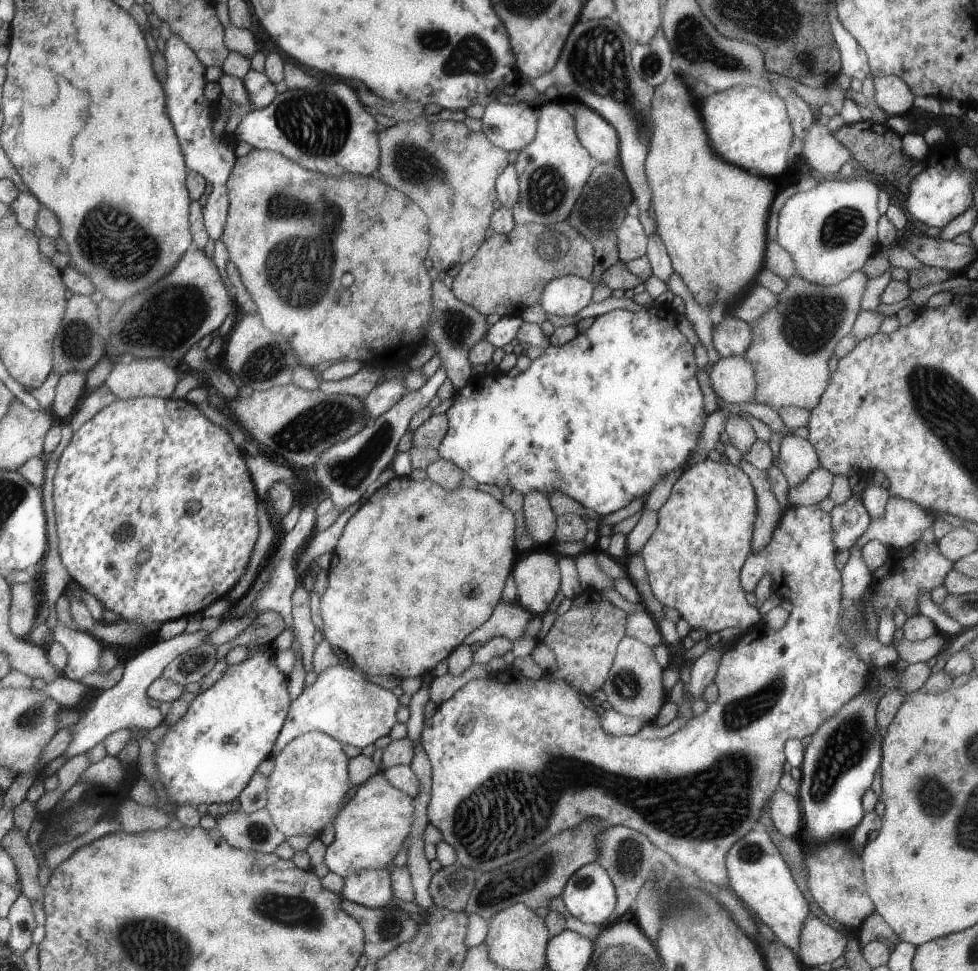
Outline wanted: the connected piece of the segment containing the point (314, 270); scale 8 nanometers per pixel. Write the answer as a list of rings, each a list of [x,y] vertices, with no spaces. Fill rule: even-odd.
[[[265,148],[254,149],[245,156],[241,156],[235,162],[227,186],[230,194],[230,206],[222,241],[228,250],[230,263],[238,268],[243,284],[256,303],[259,315],[262,316],[263,325],[268,330],[280,334],[290,343],[299,360],[298,364],[315,370],[320,362],[330,362],[330,360],[332,362],[334,360],[357,360],[363,364],[374,364],[374,362],[390,364],[390,360],[393,360],[395,364],[408,362],[413,351],[422,346],[427,334],[429,319],[433,314],[432,280],[428,276],[426,266],[422,264],[426,260],[426,252],[430,248],[428,216],[424,214],[424,210],[420,210],[418,204],[414,204],[408,196],[390,188],[388,184],[372,178],[372,175],[364,178],[358,174],[326,176],[326,174],[310,172],[310,170],[302,168],[300,163]],[[344,274],[352,274],[356,278],[354,284],[350,284],[348,288],[342,288],[342,282],[340,282],[340,278]],[[342,292],[348,292],[348,296],[350,296],[350,302],[344,306],[338,304],[338,298],[342,296]]]

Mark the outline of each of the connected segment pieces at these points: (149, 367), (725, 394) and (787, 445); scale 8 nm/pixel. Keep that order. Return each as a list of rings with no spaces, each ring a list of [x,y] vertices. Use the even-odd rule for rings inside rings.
[[[160,357],[133,359],[130,364],[116,361],[108,386],[120,399],[160,397],[170,399],[178,376]]]
[[[742,355],[720,357],[709,372],[711,386],[724,402],[753,402],[758,380],[755,369]]]
[[[788,434],[781,438],[778,466],[789,486],[793,487],[804,482],[821,464],[816,449],[808,439]]]

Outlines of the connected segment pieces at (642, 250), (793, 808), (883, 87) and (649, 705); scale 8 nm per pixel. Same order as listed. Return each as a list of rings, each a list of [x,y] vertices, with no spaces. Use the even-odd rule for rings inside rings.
[[[627,215],[617,232],[619,260],[634,261],[647,254],[649,238],[646,227],[637,216]]]
[[[778,789],[770,799],[769,809],[776,828],[784,836],[796,836],[803,822],[798,798]]]
[[[896,75],[874,78],[874,98],[888,115],[906,115],[914,108],[915,96],[910,87]]]
[[[624,635],[619,642],[614,664],[604,681],[603,689],[612,709],[627,717],[638,717],[646,723],[654,722],[668,700],[663,682],[664,669],[656,661],[652,647],[640,639]]]

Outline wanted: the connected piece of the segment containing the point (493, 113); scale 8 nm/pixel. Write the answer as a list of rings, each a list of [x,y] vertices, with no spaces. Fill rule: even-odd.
[[[497,100],[485,106],[481,131],[490,142],[504,150],[522,150],[529,145],[536,134],[536,114],[526,104],[502,104]]]

